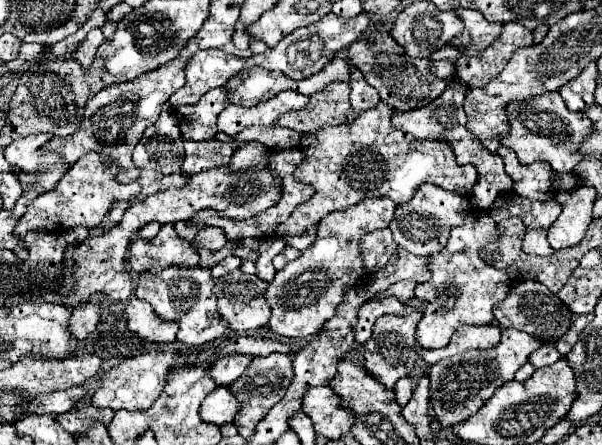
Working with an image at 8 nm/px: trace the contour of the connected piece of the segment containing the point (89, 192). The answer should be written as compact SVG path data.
M88 152L82 156L58 182L52 192L46 192L32 200L26 214L16 224L16 234L24 238L30 230L48 228L48 230L68 230L72 226L84 226L88 230L98 228L110 210L114 200L134 200L140 194L140 184L120 184L114 180L114 168L102 168L102 156L98 152Z

